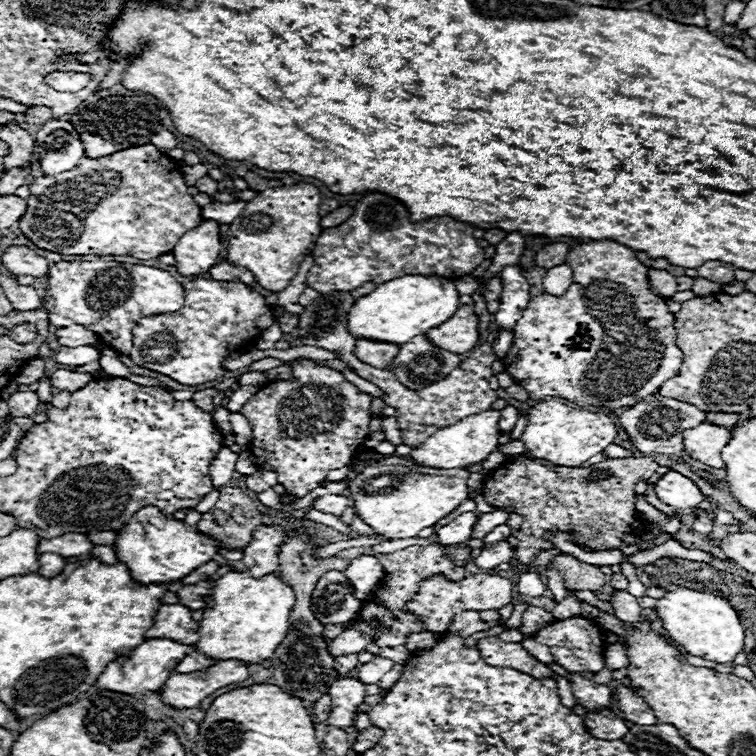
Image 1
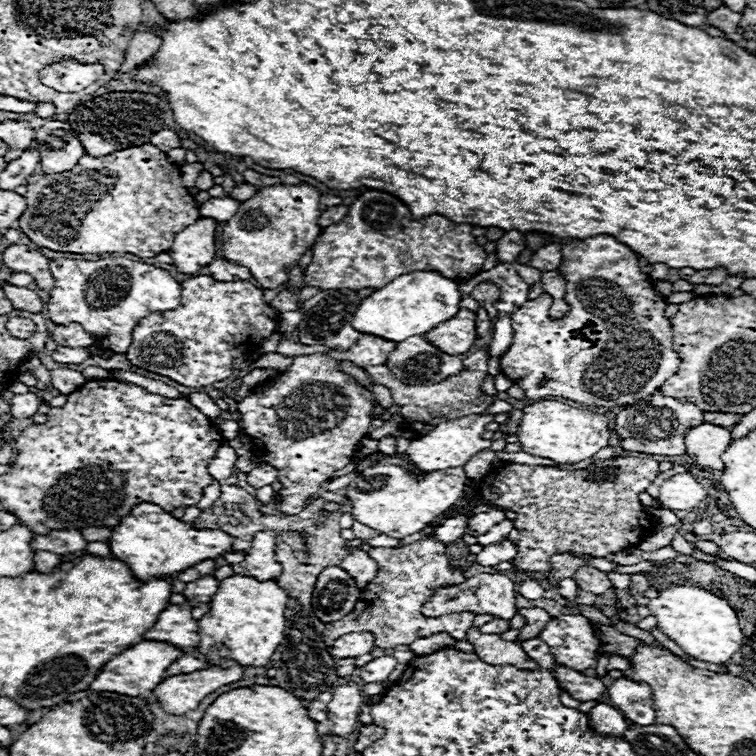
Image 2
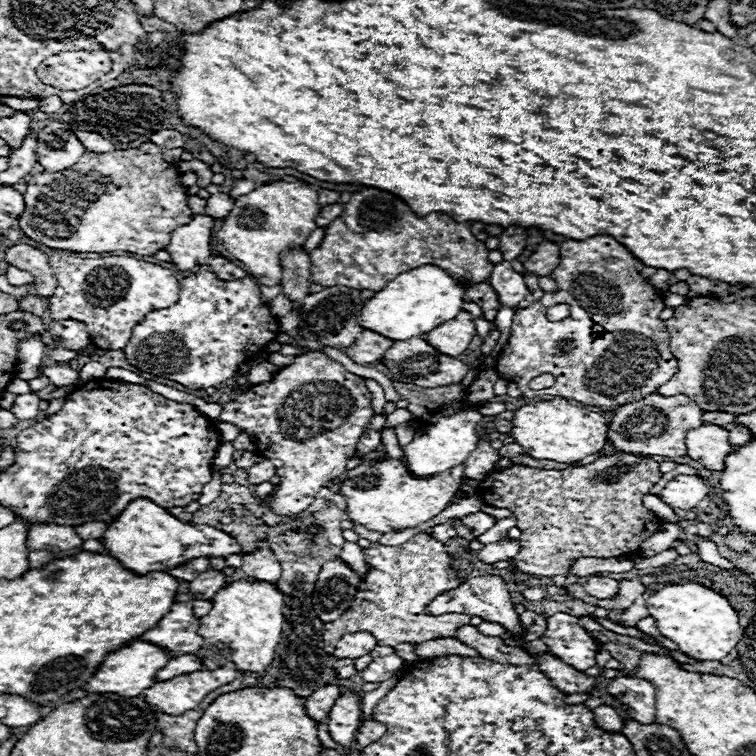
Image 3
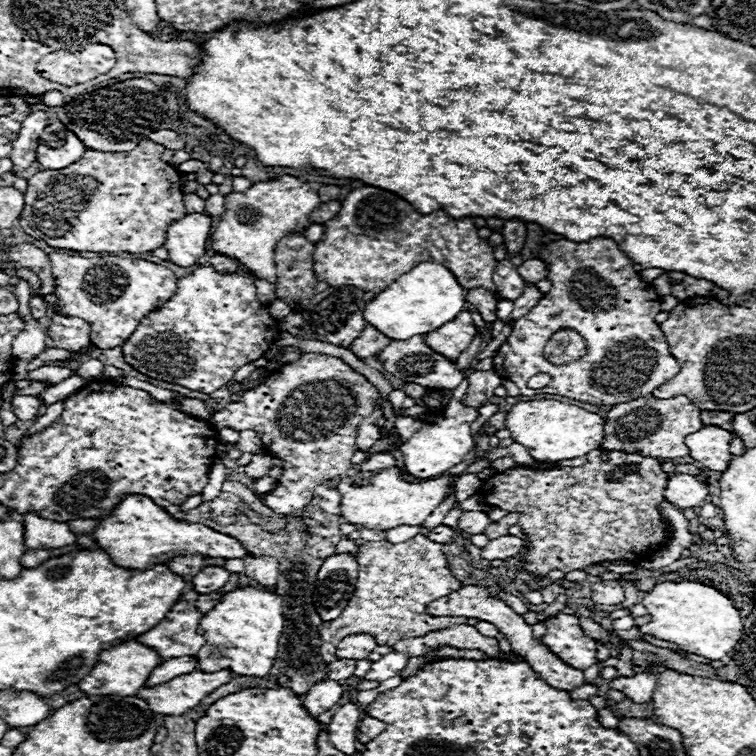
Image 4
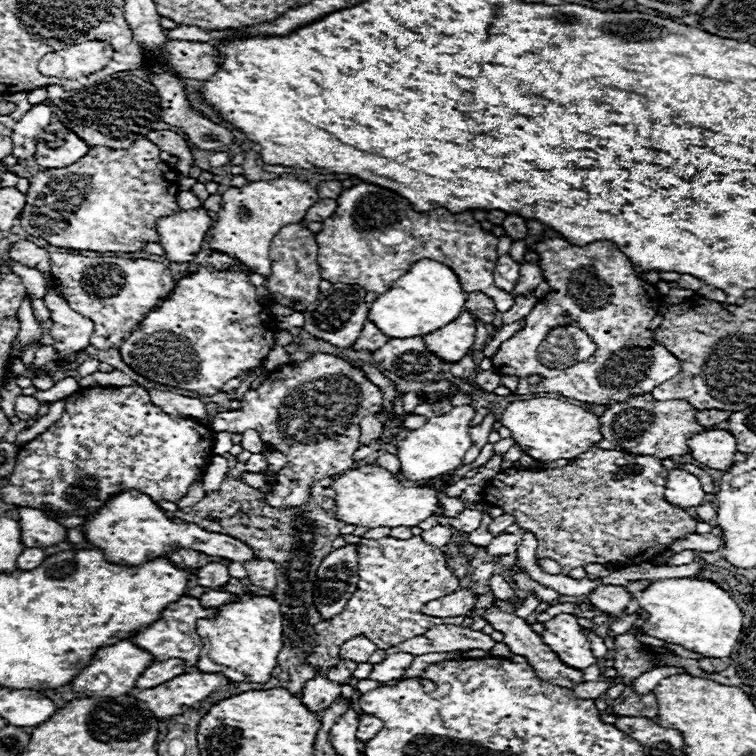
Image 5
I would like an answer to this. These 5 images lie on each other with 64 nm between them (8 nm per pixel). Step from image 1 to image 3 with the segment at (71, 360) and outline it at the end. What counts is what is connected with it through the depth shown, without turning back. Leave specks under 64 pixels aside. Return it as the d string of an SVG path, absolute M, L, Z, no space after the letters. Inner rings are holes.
M54 348L50 354L48 354L54 362L70 362L70 360L76 360L78 358L78 352L76 350L66 350L66 348Z

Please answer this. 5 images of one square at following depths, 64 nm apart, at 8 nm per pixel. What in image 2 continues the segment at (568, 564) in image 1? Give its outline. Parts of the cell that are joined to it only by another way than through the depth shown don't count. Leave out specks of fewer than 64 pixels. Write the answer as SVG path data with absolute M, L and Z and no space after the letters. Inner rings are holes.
M580 566L574 574L572 574L574 582L578 588L592 592L592 594L604 594L608 588L612 588L612 582L608 580L608 576L604 572L598 572L596 568L590 566Z

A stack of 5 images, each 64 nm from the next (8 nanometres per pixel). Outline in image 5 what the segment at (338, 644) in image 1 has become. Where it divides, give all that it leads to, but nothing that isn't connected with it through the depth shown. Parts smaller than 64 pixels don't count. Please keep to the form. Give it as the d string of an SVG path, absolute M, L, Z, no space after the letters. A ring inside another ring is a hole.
M356 636L354 640L346 640L340 646L340 658L354 662L368 662L368 656L376 650L376 644L364 636Z

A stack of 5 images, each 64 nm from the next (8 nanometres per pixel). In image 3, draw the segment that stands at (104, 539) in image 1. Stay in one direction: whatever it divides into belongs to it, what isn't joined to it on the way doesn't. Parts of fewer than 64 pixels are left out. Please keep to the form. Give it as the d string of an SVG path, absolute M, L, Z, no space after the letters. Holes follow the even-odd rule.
M88 522L88 524L84 524L84 526L78 526L78 528L74 528L76 530L76 534L78 536L82 536L84 540L100 540L102 538L102 534L106 532L106 528L108 528L108 524L100 524L100 522Z

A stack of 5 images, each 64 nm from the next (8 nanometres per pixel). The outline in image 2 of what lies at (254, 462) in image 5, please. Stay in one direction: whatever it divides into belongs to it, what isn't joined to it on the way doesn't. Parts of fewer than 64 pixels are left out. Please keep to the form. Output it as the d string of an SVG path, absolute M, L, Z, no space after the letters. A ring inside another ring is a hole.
M258 464L252 472L246 474L246 482L258 490L258 488L262 488L266 484L276 482L276 474L278 474L276 468L272 468L270 464Z

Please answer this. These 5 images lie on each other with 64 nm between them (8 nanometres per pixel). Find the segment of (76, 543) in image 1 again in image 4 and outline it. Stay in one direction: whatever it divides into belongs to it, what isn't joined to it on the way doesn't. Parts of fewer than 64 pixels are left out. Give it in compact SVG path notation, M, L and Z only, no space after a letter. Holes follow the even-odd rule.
M36 514L24 516L24 542L28 548L64 548L76 544L76 534L70 532L68 524L44 520Z

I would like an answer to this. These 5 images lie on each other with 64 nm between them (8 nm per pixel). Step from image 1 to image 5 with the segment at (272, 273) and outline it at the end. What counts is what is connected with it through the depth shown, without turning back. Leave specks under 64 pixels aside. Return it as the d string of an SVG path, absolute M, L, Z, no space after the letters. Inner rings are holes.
M290 174L274 180L250 182L242 188L232 186L222 194L222 210L216 214L216 226L210 230L208 246L216 252L224 252L240 260L252 272L268 278L272 272L270 242L274 240L276 232L288 224L302 222L308 208L312 208L312 204L318 200L318 192L312 184L298 182Z

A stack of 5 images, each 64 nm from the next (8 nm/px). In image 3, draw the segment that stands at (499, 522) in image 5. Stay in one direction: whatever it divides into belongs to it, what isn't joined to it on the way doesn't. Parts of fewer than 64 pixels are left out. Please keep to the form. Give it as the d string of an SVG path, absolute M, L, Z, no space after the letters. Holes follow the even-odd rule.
M510 516L510 518L502 518L502 520L498 520L486 534L482 534L482 536L478 538L478 542L488 544L488 542L502 540L502 538L508 536L508 530L514 528L514 526L516 526L516 518L514 518L514 516Z

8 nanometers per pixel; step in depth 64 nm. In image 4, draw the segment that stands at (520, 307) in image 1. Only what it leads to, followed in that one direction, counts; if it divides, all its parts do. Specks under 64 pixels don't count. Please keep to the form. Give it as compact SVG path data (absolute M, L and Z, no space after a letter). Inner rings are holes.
M500 260L500 262L498 262L492 280L494 280L494 284L496 284L498 296L504 298L504 300L512 300L512 302L516 302L518 296L520 296L520 294L524 292L524 288L526 288L526 282L522 280L522 276L518 274L516 266L514 266L510 260Z

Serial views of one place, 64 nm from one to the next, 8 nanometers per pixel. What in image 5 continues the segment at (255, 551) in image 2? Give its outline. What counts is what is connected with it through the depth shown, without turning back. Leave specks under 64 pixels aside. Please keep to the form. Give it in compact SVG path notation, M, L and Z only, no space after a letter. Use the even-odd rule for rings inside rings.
M248 560L244 562L246 574L252 584L260 588L276 588L276 564L272 560Z

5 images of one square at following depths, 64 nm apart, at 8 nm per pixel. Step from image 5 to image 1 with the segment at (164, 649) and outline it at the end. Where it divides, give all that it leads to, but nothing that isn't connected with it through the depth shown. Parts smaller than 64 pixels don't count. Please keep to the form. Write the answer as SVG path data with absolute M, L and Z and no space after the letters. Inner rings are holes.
M162 604L154 616L152 628L146 638L170 638L182 644L198 642L198 624L192 620L192 612L182 604Z

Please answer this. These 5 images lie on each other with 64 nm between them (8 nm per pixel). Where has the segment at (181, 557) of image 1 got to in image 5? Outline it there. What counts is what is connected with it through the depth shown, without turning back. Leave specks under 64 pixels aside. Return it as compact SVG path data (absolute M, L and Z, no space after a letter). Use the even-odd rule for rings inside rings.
M134 490L116 494L104 508L92 514L84 524L84 534L90 544L94 544L106 554L108 562L122 564L122 566L140 566L140 564L146 564L148 560L166 558L168 552L176 548L188 548L188 550L204 552L206 556L220 556L236 562L256 558L254 552L244 542L232 536L208 532L196 524L172 522L158 504L154 504L148 496Z

